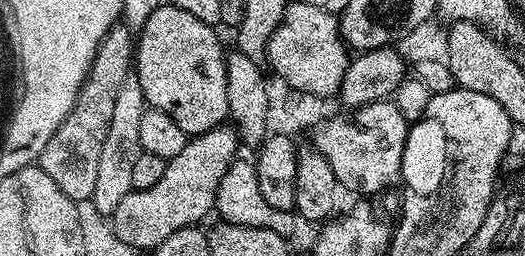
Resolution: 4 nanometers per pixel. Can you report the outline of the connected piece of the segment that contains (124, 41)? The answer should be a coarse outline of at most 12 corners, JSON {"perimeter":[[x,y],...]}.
{"perimeter":[[115,24],[37,165],[73,202],[93,196],[135,35]]}

